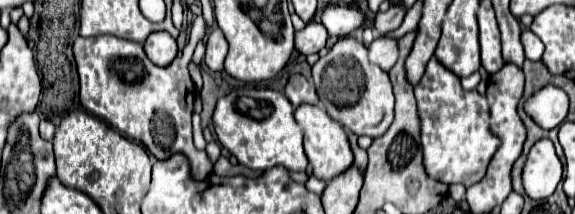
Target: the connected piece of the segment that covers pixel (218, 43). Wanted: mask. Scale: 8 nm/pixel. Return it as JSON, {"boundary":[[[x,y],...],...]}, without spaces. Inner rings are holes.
{"boundary":[[[215,26],[209,36],[207,36],[207,54],[205,54],[205,64],[211,70],[223,70],[223,62],[227,56],[227,40],[223,36],[223,32]]]}

